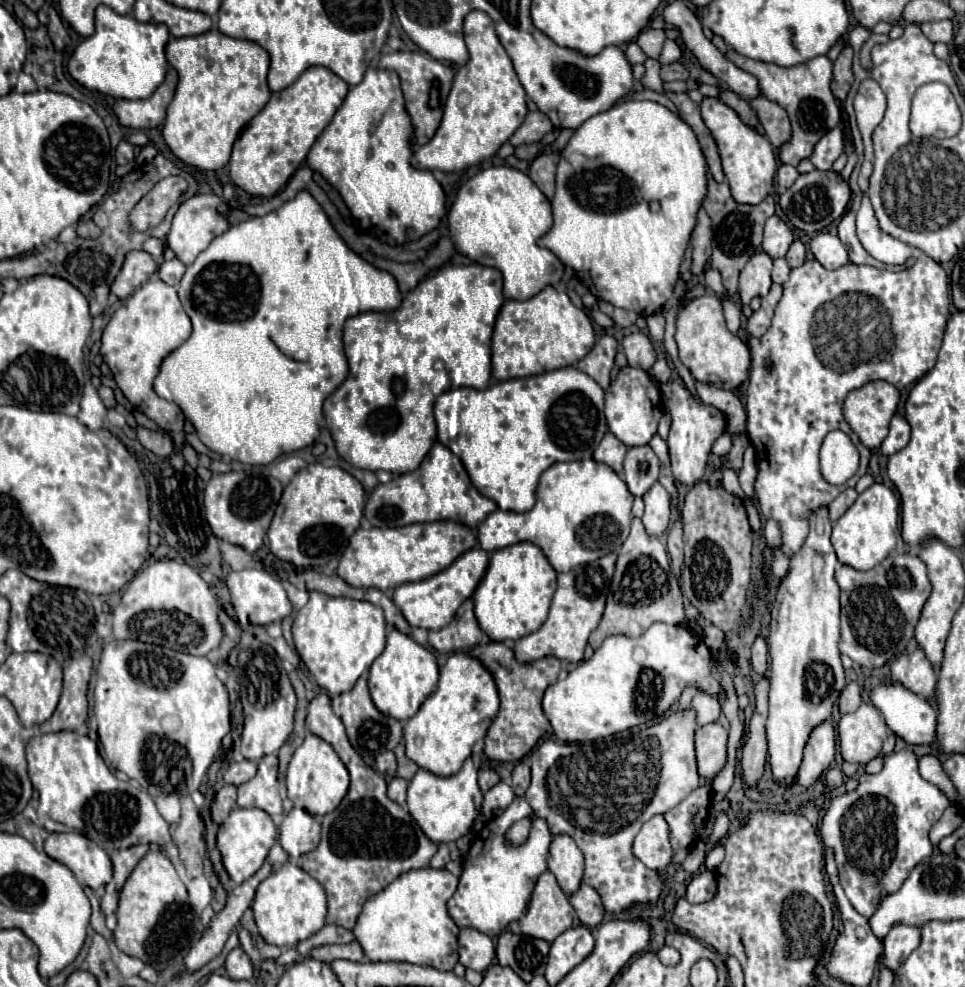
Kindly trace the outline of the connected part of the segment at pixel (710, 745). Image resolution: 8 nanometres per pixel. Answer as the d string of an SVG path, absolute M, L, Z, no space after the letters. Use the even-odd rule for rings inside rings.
M708 723L696 729L696 759L698 773L712 781L726 763L728 731L718 723Z

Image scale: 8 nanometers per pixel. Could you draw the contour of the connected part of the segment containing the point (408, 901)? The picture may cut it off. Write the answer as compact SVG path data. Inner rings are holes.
M418 869L402 873L380 893L372 895L352 929L370 961L406 961L452 971L458 961L460 927L448 915L446 903L456 893L458 877L446 869Z

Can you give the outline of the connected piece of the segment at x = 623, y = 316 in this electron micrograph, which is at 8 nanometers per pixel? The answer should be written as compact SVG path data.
M600 301L598 305L600 305L600 309L602 309L606 315L610 315L610 317L614 319L614 323L620 325L620 327L630 327L630 325L636 321L636 317L638 317L634 311L626 311L626 309L614 307L614 305L608 303L608 301Z

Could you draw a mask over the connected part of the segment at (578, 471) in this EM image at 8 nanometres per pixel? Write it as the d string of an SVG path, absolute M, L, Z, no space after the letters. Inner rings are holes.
M574 461L554 463L540 477L536 505L526 513L496 509L478 525L478 541L484 551L496 551L520 541L538 545L554 571L564 573L582 563L592 563L618 551L630 533L632 501L626 483L604 463Z

